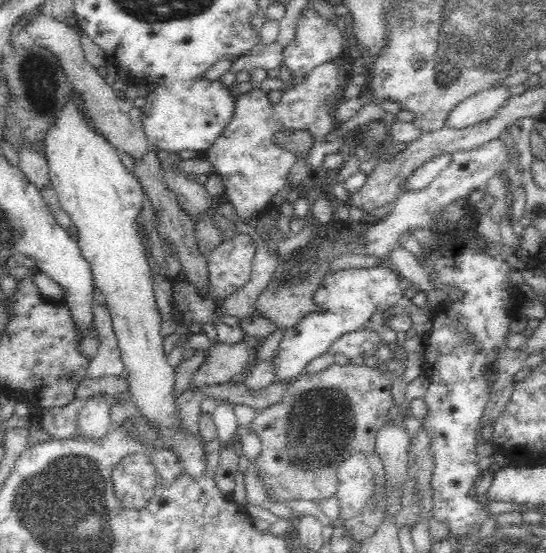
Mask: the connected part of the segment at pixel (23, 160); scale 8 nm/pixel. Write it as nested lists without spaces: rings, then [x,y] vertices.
[[[25,143],[18,150],[20,171],[33,183],[39,192],[51,188],[52,182],[49,174],[49,167],[43,155],[39,155],[31,144]]]

